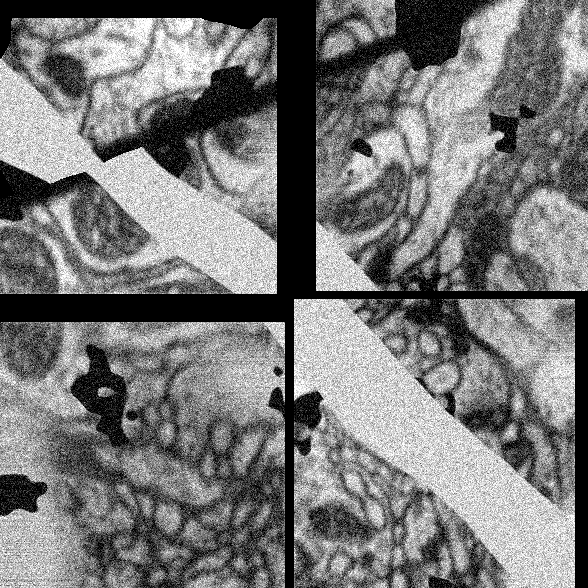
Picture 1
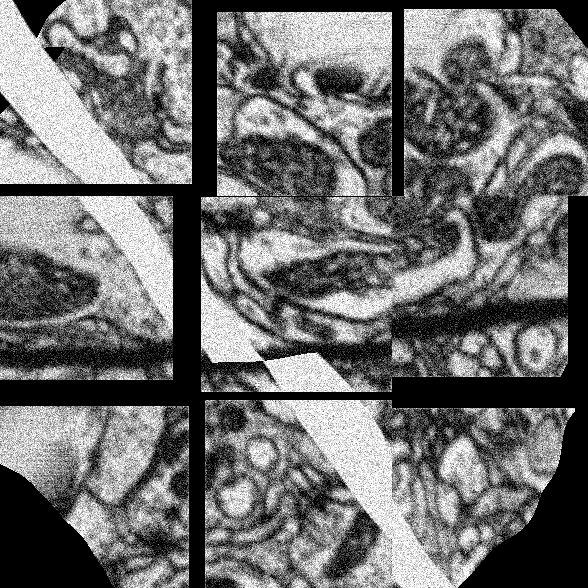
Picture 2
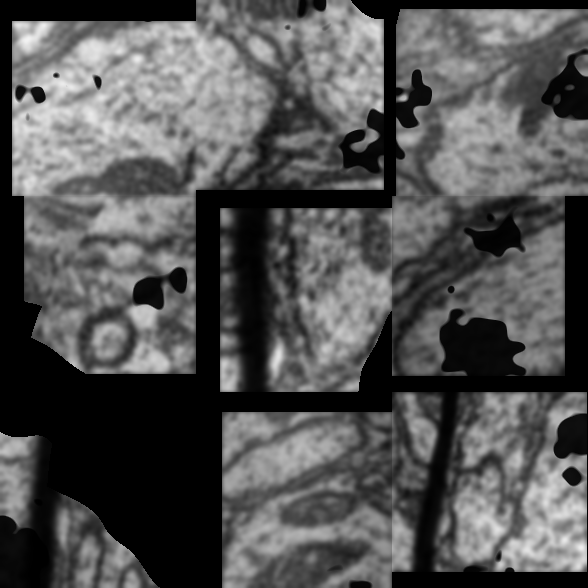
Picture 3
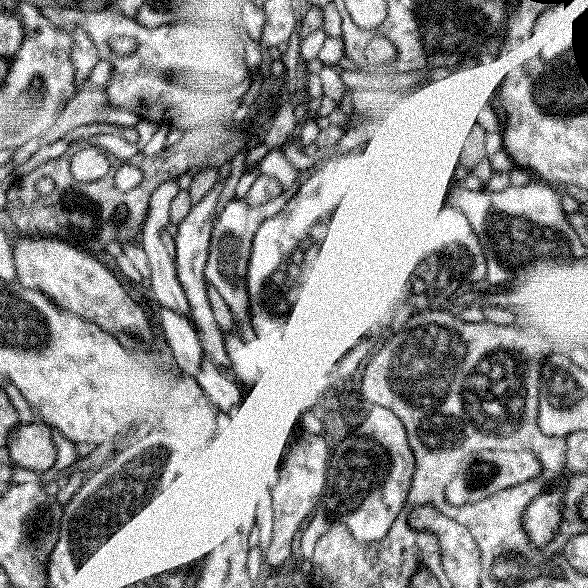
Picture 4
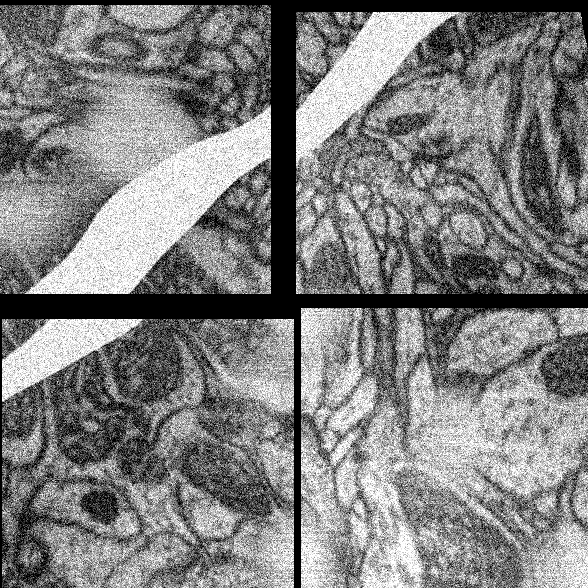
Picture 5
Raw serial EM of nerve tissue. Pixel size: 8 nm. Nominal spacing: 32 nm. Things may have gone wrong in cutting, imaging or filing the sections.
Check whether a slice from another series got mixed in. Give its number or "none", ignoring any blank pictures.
3

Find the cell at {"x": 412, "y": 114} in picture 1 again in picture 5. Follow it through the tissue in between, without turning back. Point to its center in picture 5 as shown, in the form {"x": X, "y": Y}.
{"x": 349, "y": 417}

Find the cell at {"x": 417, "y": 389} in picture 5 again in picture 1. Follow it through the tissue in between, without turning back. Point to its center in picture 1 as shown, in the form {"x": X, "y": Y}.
{"x": 451, "y": 251}

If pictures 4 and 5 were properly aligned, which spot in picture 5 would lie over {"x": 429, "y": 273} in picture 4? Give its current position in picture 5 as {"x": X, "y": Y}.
{"x": 173, "y": 269}

